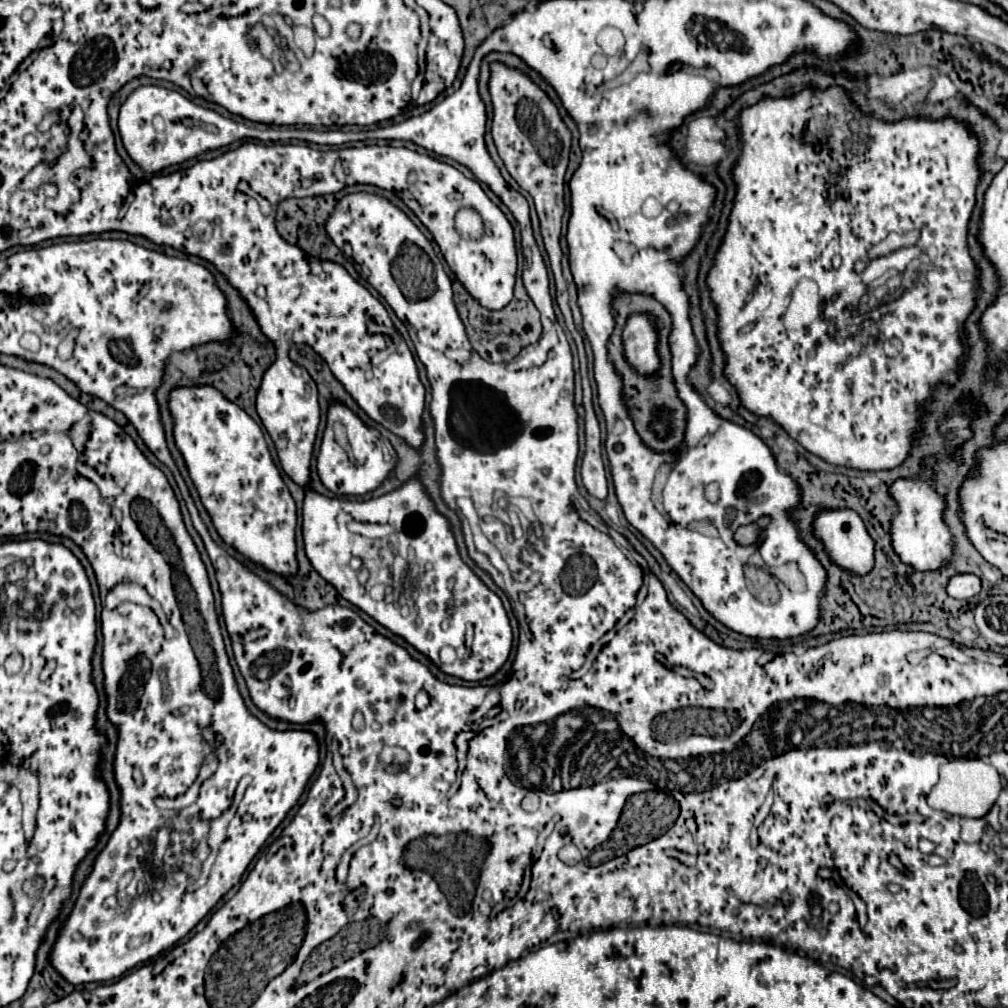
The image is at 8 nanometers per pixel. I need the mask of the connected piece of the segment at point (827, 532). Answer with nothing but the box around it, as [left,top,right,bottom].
[814,509,874,573]

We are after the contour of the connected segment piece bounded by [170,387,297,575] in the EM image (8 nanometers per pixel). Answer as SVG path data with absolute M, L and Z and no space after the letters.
M208 387L174 389L170 393L170 411L176 423L176 445L184 455L190 477L200 493L202 505L210 513L212 523L218 529L224 543L236 547L242 555L270 571L276 571L280 575L290 573L290 567L296 567L294 529L297 524L297 508L288 487L280 477L280 471L276 469L270 457L262 429L246 411L232 405L232 401L224 401L224 397L216 393L216 389Z

